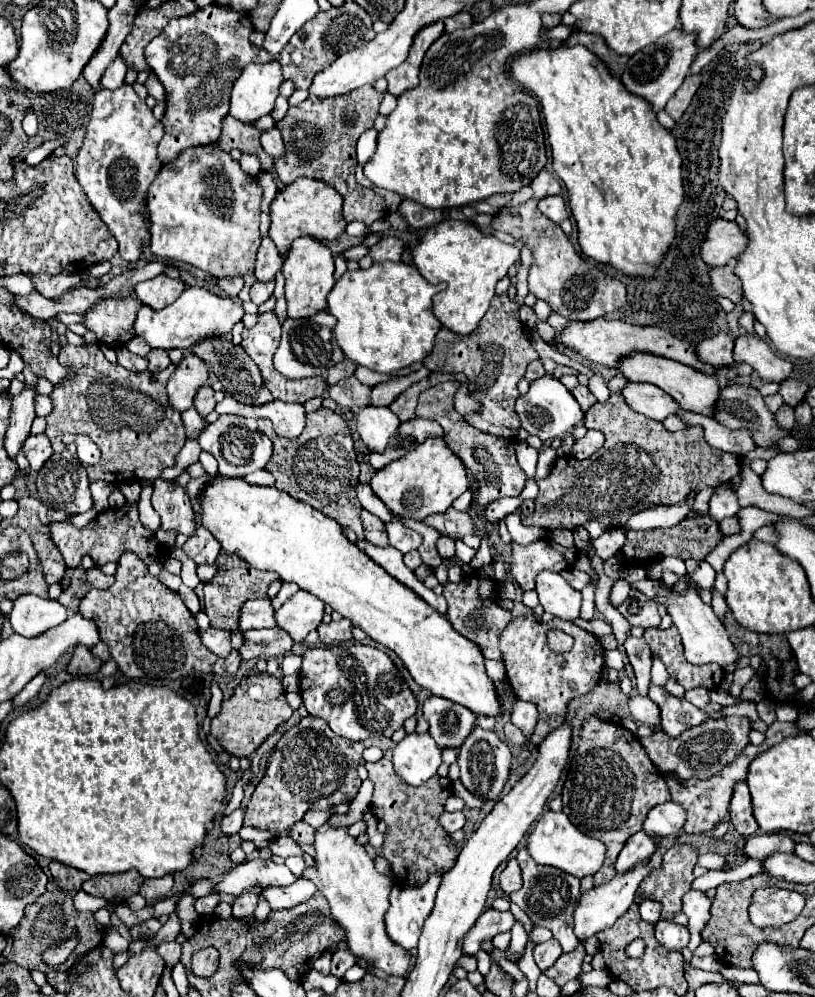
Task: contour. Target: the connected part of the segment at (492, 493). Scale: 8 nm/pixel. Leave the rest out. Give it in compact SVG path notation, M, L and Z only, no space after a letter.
M450 380L444 384L436 384L428 390L422 392L416 414L420 418L428 418L428 420L436 420L442 428L444 428L444 440L446 444L462 458L462 462L466 464L468 470L468 478L474 478L478 482L478 504L480 508L484 508L490 500L496 498L504 498L504 496L520 496L522 488L526 484L526 474L520 468L518 460L516 460L516 450L514 450L514 440L508 438L500 438L500 436L492 436L486 434L474 426L470 426L462 414L458 414L454 410L454 396L460 388L458 380Z

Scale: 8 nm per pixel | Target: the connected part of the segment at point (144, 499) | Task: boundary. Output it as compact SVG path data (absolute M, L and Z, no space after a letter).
M144 486L144 488L142 488L140 502L138 502L140 520L142 520L142 524L146 524L144 528L150 528L150 532L158 532L158 528L160 528L160 516L158 516L156 510L152 508L150 496L152 496L152 486Z

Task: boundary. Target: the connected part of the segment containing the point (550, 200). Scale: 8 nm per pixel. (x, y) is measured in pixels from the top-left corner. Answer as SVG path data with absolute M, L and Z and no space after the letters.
M546 196L544 200L538 202L538 210L542 210L554 222L562 222L568 218L566 202L562 196Z

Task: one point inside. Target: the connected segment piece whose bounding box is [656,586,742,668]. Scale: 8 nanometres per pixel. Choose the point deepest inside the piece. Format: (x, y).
(705, 639)

